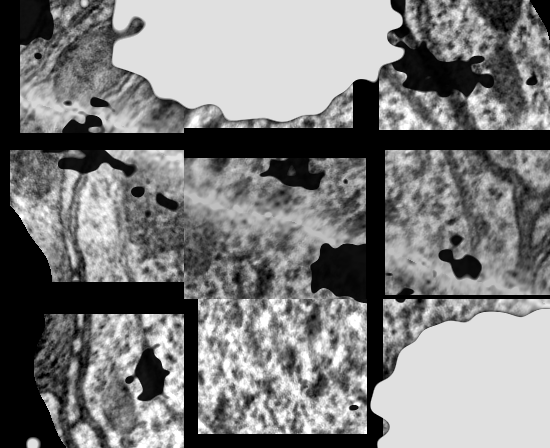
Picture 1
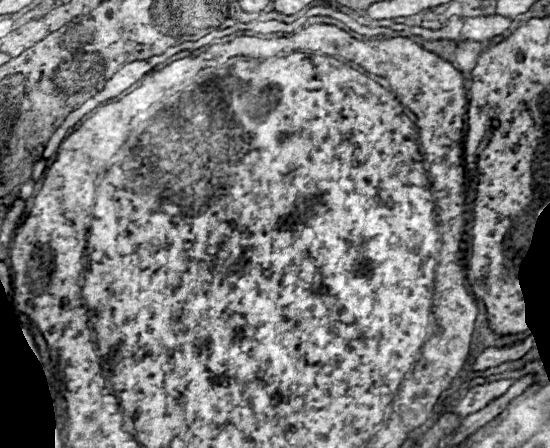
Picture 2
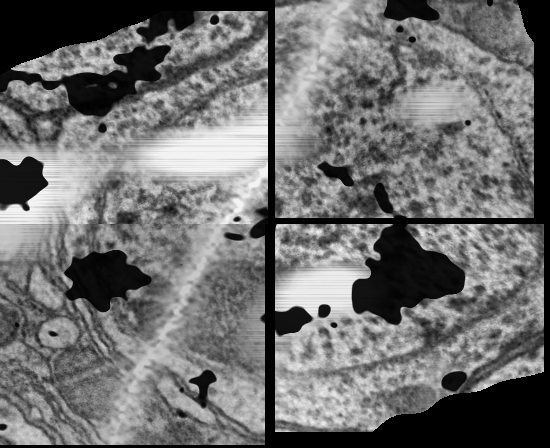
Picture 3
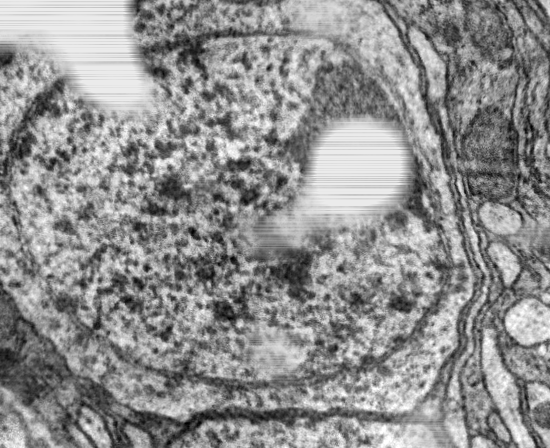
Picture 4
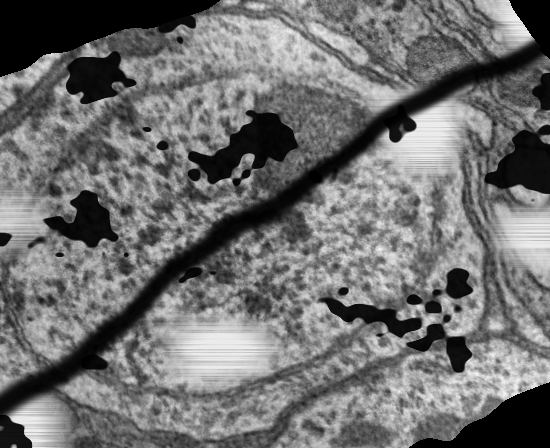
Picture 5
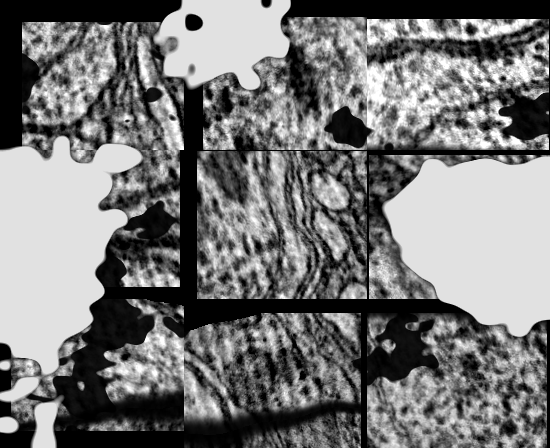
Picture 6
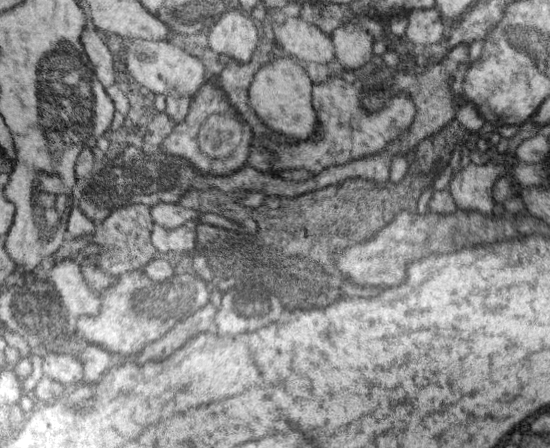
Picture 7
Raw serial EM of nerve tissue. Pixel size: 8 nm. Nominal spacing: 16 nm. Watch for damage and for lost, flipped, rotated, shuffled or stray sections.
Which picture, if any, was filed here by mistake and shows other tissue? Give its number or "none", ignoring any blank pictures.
7

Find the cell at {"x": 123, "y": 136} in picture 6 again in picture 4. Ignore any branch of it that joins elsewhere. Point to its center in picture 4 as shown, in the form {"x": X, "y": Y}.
{"x": 453, "y": 419}

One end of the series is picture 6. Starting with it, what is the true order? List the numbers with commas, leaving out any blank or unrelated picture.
6, 2, 1, 5, 3, 4

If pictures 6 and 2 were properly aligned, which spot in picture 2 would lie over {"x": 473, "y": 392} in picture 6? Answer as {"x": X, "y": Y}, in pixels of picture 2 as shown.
{"x": 304, "y": 395}

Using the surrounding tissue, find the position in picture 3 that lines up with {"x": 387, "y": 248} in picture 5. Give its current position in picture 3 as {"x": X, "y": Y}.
{"x": 148, "y": 191}

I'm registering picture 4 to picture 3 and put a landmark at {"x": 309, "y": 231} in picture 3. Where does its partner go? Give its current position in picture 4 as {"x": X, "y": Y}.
{"x": 253, "y": 180}

